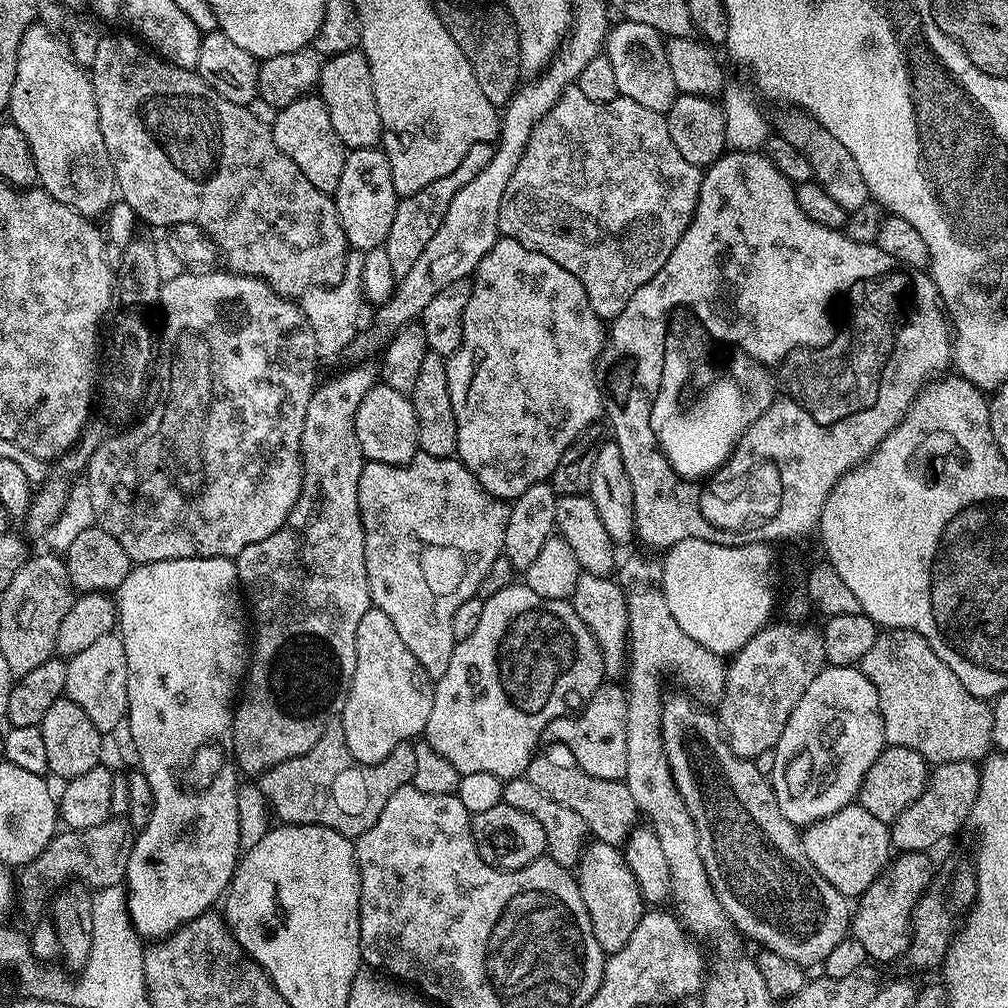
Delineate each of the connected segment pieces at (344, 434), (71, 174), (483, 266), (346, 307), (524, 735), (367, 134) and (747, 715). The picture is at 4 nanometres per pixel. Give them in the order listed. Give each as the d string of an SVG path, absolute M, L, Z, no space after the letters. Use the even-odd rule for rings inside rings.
M356 362L353 368L332 376L328 381L321 383L310 398L310 406L306 406L306 422L300 439L300 459L304 462L304 477L302 478L302 490L294 510L290 510L288 520L270 538L262 538L262 542L254 542L242 550L234 559L236 561L236 578L242 589L243 599L250 609L250 620L256 623L256 636L254 632L254 659L246 673L246 687L238 700L238 707L232 717L232 751L239 771L253 778L259 778L274 766L286 762L290 758L298 758L306 754L322 738L322 730L337 719L343 713L344 703L350 694L350 686L354 678L354 666L356 665L356 643L358 642L358 622L362 622L362 614L366 614L368 608L373 607L372 595L368 589L366 578L366 558L364 557L364 531L362 530L362 518L358 510L358 478L362 478L362 470L365 466L365 458L358 446L358 438L354 430L354 422L358 410L362 406L362 398L378 383L378 368L372 362Z
M42 23L32 24L26 34L22 34L14 90L10 94L6 112L12 115L9 116L11 123L16 124L22 134L26 134L26 142L30 142L39 187L83 216L103 217L113 205L118 189L112 159L106 150L106 142L102 142L102 130L98 126L98 106L92 89L92 77L81 65L73 64L54 34L50 34L50 30Z
M500 236L494 242L490 254L478 262L475 272L472 273L472 293L470 302L466 302L466 314L462 318L462 342L454 354L447 357L448 361L448 385L450 386L450 406L454 410L454 418L458 422L458 446L456 456L478 478L478 482L490 494L494 494L500 500L511 502L518 499L530 486L545 483L558 466L562 454L580 438L583 432L589 431L596 419L601 419L604 410L604 397L602 384L598 379L598 361L606 343L606 324L601 320L588 301L588 291L554 258L546 258L546 254L538 254L522 242L518 242L509 236Z
M349 251L342 282L338 282L332 288L311 288L299 297L300 308L303 310L305 318L310 322L310 330L314 330L318 354L325 361L334 359L339 352L343 353L361 327L360 311L366 308L362 290L363 261L363 252Z
M514 582L510 586L498 590L498 594L494 594L489 600L484 601L482 618L476 629L470 633L470 638L456 641L456 649L450 654L450 666L446 666L446 674L441 680L435 681L432 690L434 706L430 706L430 718L426 722L423 735L426 737L427 744L434 746L434 750L438 750L438 754L442 754L442 758L449 760L450 766L454 766L454 770L458 770L461 776L494 774L503 781L513 780L514 777L524 776L527 773L528 764L538 748L536 743L541 743L546 726L550 726L550 722L554 722L554 718L567 716L583 708L588 699L600 688L600 685L605 683L605 680L602 650L596 639L590 634L586 622L582 622L582 618L578 618L571 603L568 600L542 598L542 594L534 594L534 590L530 590L527 584Z
M357 50L327 57L320 65L318 95L330 114L334 134L344 143L345 149L375 148L382 140L382 122L374 102L374 82L364 53Z
M788 622L792 624L769 623L740 652L731 657L726 674L726 686L718 701L720 727L723 728L728 744L744 760L752 760L764 751L775 749L778 738L782 738L782 730L786 730L786 722L790 722L790 714L794 714L794 706L802 702L802 694L810 687L810 682L818 678L818 674L826 666L824 658L824 634L819 627L811 628L808 622Z

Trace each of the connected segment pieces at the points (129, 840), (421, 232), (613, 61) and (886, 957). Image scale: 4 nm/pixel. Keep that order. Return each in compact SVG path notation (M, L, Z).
M109 817L96 827L59 831L38 858L21 867L16 880L18 908L30 922L37 921L47 911L54 893L64 886L64 872L94 890L121 885L127 879L134 840L135 831L125 817Z
M478 142L478 146L470 146L470 150L466 150L466 158L462 158L462 162L458 162L458 167L450 170L450 174L430 182L430 186L422 186L422 190L414 194L397 199L394 222L390 222L390 234L382 245L390 258L390 270L394 270L397 278L410 274L414 262L418 262L422 255L422 250L426 250L426 245L430 243L430 238L434 238L438 226L442 226L442 218L446 218L446 210L450 210L450 202L454 202L458 190L462 190L462 186L467 186L472 179L478 178L483 168L490 166L495 153L495 143Z
M621 19L619 23L611 25L606 54L610 58L610 66L614 66L620 95L638 102L638 106L646 106L646 110L667 114L670 106L674 106L678 93L674 86L674 74L670 74L670 62L666 58L665 37L650 26L642 26L642 22Z
M902 852L899 853L889 863L888 867L881 872L880 876L873 882L867 890L858 898L858 903L860 904L857 906L855 905L854 911L851 913L850 916L850 936L851 939L857 940L858 942L862 942L862 947L866 950L866 954L868 955L869 961L876 962L875 960L881 960L882 963L888 964L891 960L899 961L901 957L903 957L904 953L908 951L908 943L910 942L910 938L912 937L912 911L914 910L914 906L918 902L918 898L923 892L928 889L930 886L930 882L932 881L932 877L934 875L934 860L932 864L931 855L928 852Z

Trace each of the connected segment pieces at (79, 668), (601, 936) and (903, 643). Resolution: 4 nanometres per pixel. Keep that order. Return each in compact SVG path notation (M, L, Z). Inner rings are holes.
M119 635L97 638L82 654L67 661L66 686L67 699L72 700L96 723L97 726L111 726L116 720L126 716L128 710L128 667L126 650Z
M593 839L585 844L580 853L574 875L582 902L586 904L586 914L590 914L590 926L594 930L594 938L598 938L598 946L606 954L622 950L622 946L630 940L630 934L634 934L640 925L640 918L646 911L646 901L640 894L634 874L624 861L621 849L617 845Z
M905 628L881 631L858 667L878 690L884 738L889 745L918 750L932 766L963 760L980 762L989 755L994 726L991 703L970 694L922 634Z

